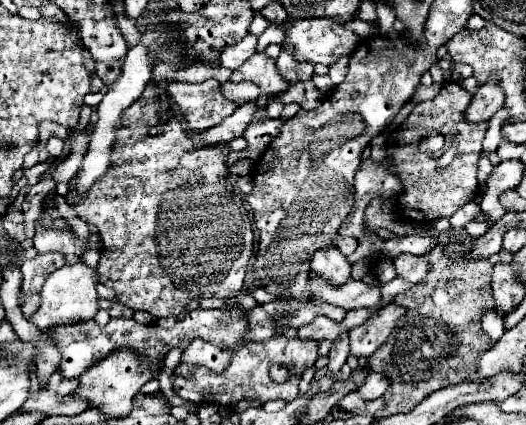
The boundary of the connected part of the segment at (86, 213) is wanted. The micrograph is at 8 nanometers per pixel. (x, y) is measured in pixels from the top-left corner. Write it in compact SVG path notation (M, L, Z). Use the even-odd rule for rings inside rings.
M148 84L142 98L122 114L122 126L118 128L118 140L114 144L114 160L110 164L112 172L98 178L84 194L76 196L70 192L66 200L74 206L78 204L78 216L98 228L102 240L102 258L98 264L102 284L116 290L118 300L132 310L144 310L156 318L176 318L190 300L236 298L240 294L254 254L254 228L244 196L238 196L228 180L228 166L224 160L230 150L226 144L194 148L176 116L170 116L168 122L160 118L158 94L160 86Z

